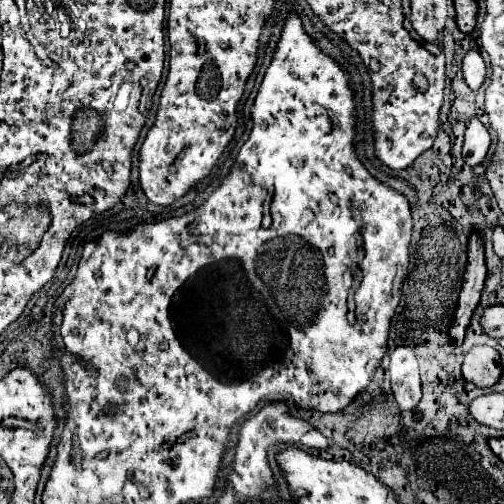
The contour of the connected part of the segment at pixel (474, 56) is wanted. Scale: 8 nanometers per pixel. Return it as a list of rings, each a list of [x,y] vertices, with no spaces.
[[[469,50],[463,58],[463,76],[471,90],[479,90],[485,80],[485,62],[477,50]]]

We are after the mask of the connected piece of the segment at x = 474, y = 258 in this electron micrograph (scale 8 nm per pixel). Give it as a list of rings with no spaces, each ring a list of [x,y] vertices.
[[[473,232],[469,236],[469,262],[463,274],[455,318],[449,326],[449,338],[453,340],[453,344],[461,344],[465,338],[465,330],[469,326],[471,314],[479,304],[485,276],[487,276],[487,270],[485,270],[485,256],[483,256],[483,238],[481,234]]]

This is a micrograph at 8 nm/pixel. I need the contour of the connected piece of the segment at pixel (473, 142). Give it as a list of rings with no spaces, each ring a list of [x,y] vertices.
[[[471,118],[467,124],[467,130],[465,130],[463,160],[469,166],[477,166],[485,158],[489,144],[491,144],[491,138],[489,138],[487,128],[479,122],[479,118]]]

